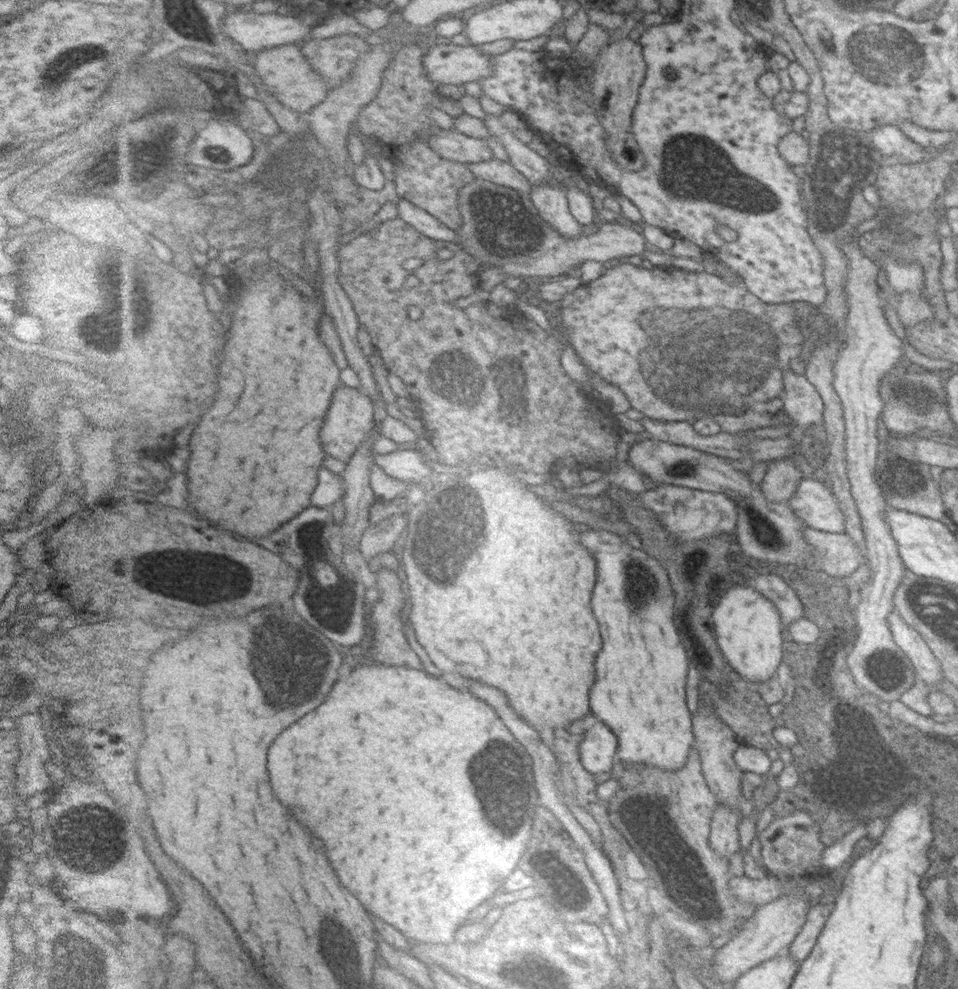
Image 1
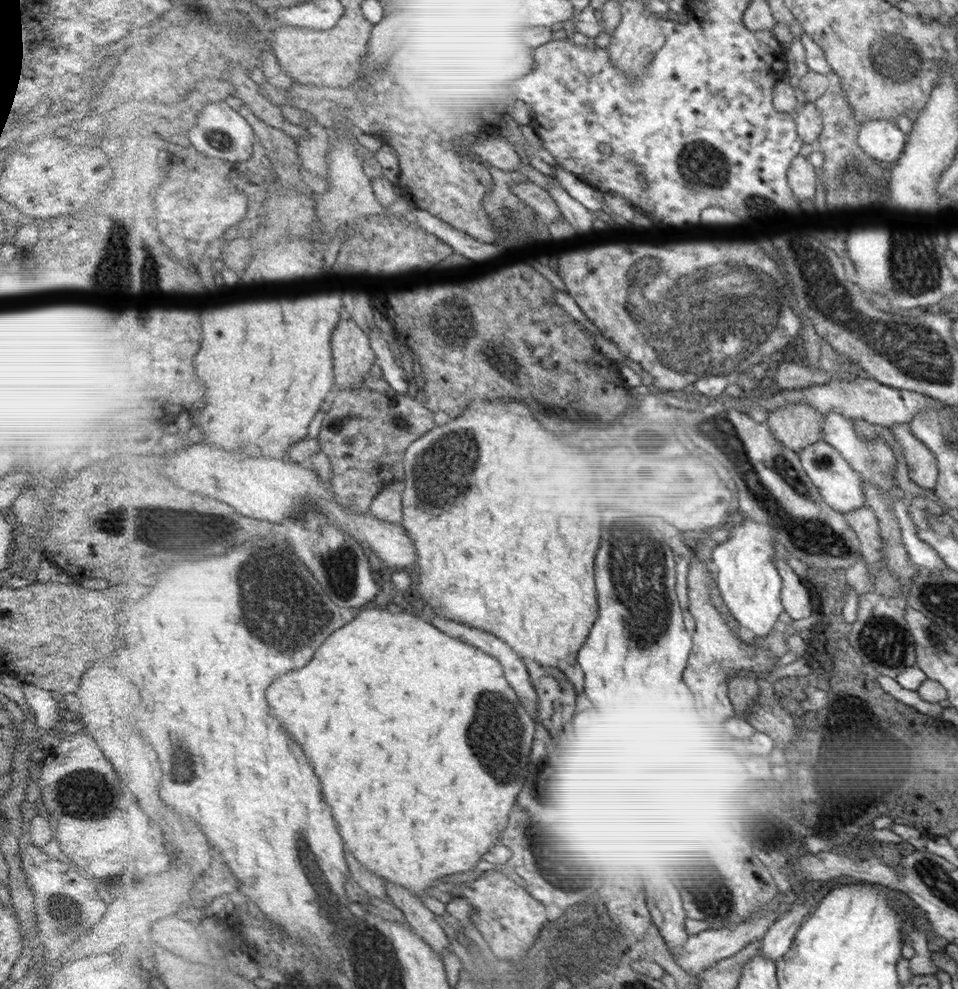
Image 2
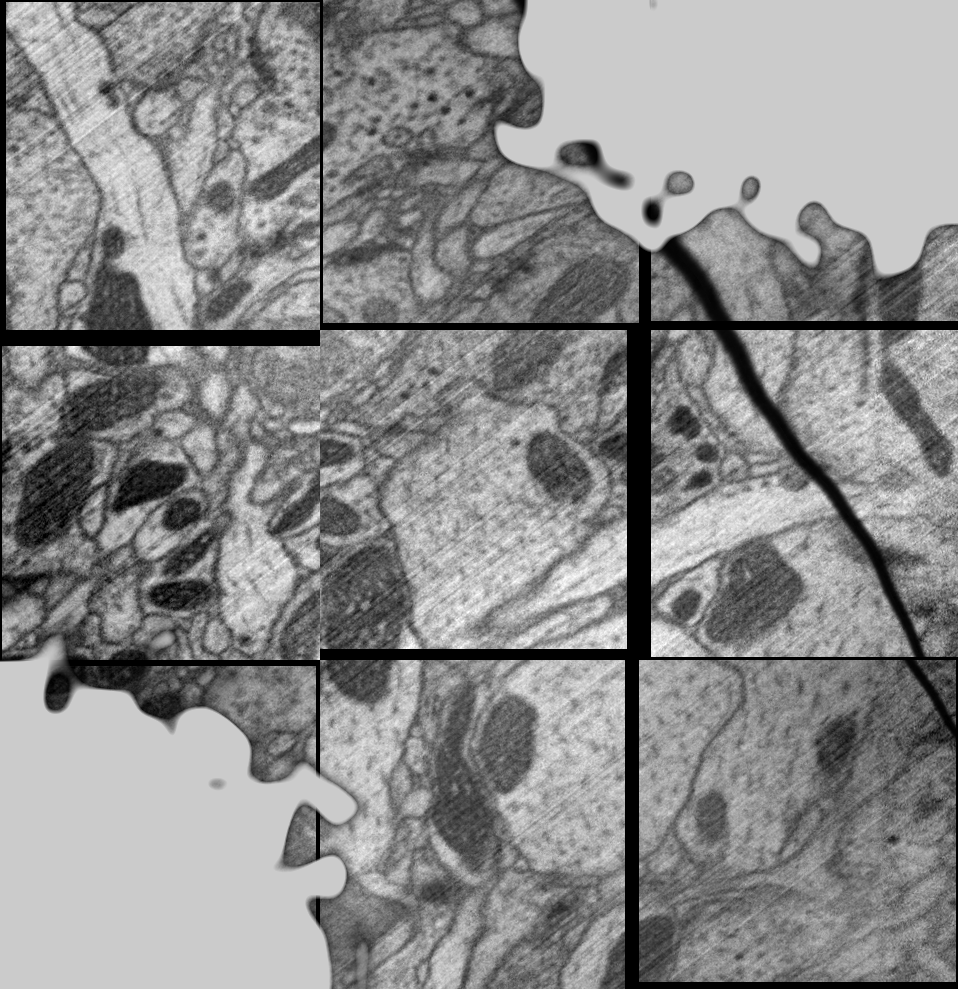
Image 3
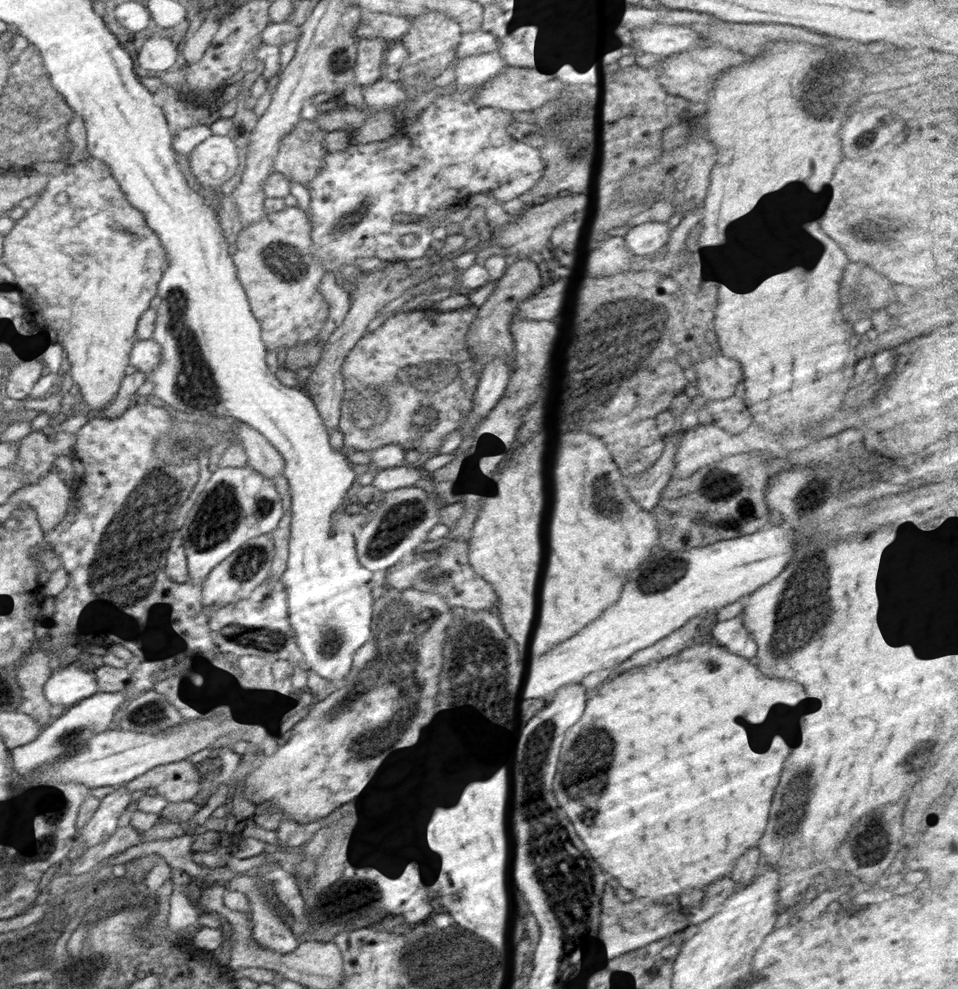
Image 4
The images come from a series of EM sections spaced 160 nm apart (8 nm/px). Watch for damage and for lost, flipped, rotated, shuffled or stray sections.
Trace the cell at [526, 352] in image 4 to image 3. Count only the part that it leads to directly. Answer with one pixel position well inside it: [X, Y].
[452, 253]

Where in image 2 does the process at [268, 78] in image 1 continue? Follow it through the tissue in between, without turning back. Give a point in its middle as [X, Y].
[334, 58]

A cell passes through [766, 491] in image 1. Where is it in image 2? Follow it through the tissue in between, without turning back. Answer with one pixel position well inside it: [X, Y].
[793, 426]

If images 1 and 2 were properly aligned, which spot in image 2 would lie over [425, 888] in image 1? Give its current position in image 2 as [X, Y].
[422, 864]

